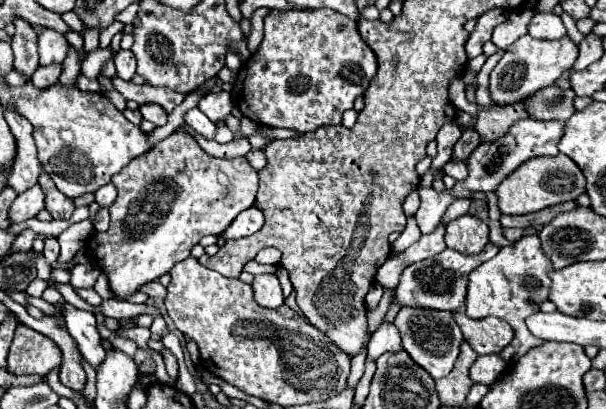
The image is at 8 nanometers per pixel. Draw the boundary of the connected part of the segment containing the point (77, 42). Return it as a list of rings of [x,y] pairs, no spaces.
[[[69,31],[65,35],[67,41],[70,45],[77,48],[77,51],[79,52],[79,55],[81,56],[81,63],[86,59],[87,53],[83,50],[83,37],[80,33],[77,33],[76,31]]]

